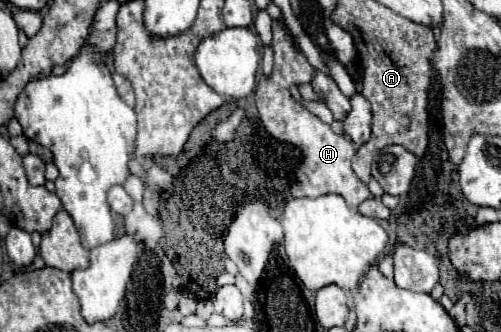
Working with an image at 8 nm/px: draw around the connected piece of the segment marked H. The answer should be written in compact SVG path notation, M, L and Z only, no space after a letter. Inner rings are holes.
M273 22L273 52L275 52L273 74L271 78L263 76L261 82L257 84L255 104L265 130L271 136L279 138L281 142L297 146L305 154L305 162L303 166L299 166L295 174L297 178L291 184L291 194L295 198L317 198L323 194L339 194L351 208L357 208L363 200L373 198L367 184L363 184L351 168L351 158L355 156L357 150L351 138L347 138L345 134L335 134L329 128L329 124L321 122L315 114L311 114L291 98L289 88L293 84L299 86L311 82L315 68L307 62L307 58L299 50L295 50L293 42L289 40L289 34L283 30L279 22Z

